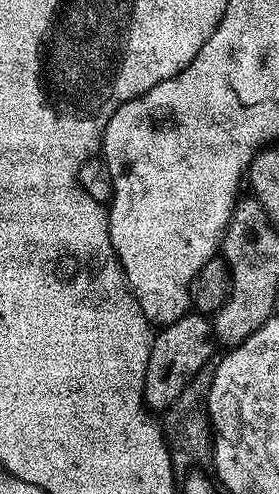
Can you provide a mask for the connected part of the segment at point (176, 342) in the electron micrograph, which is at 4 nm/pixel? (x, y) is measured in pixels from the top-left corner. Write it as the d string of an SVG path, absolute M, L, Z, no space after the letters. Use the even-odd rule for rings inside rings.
M190 311L164 326L154 336L151 355L147 359L145 376L145 404L150 410L164 411L172 405L180 392L201 369L214 360L215 329L208 316Z

